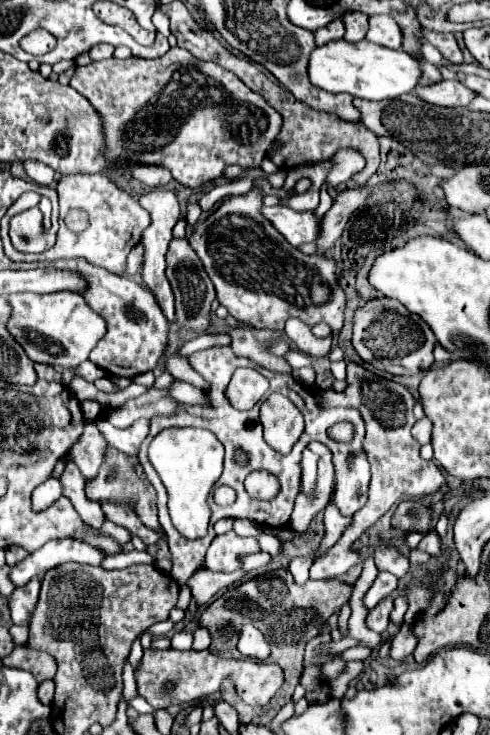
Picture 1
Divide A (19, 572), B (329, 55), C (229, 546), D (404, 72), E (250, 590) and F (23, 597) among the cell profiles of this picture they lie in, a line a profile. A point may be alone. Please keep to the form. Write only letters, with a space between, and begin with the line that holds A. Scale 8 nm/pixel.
A
B D
C
E
F

